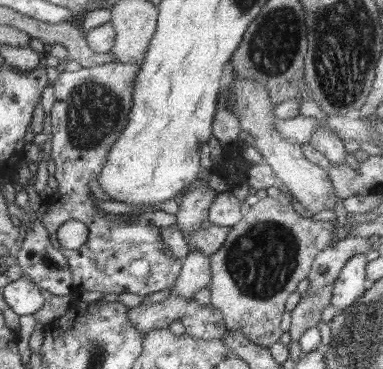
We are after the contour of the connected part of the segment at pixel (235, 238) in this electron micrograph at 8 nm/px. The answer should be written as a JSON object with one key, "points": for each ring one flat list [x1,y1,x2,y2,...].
{"points":[[282,192,277,199,267,196,256,205,246,207,244,216,229,228,225,243,210,255,210,304,221,312,226,329,240,331,249,341,266,348,279,342,283,335,281,315,285,313,285,301,293,291,297,291,297,283,312,271,319,253,330,246,335,224,303,218,294,211,293,203]]}

